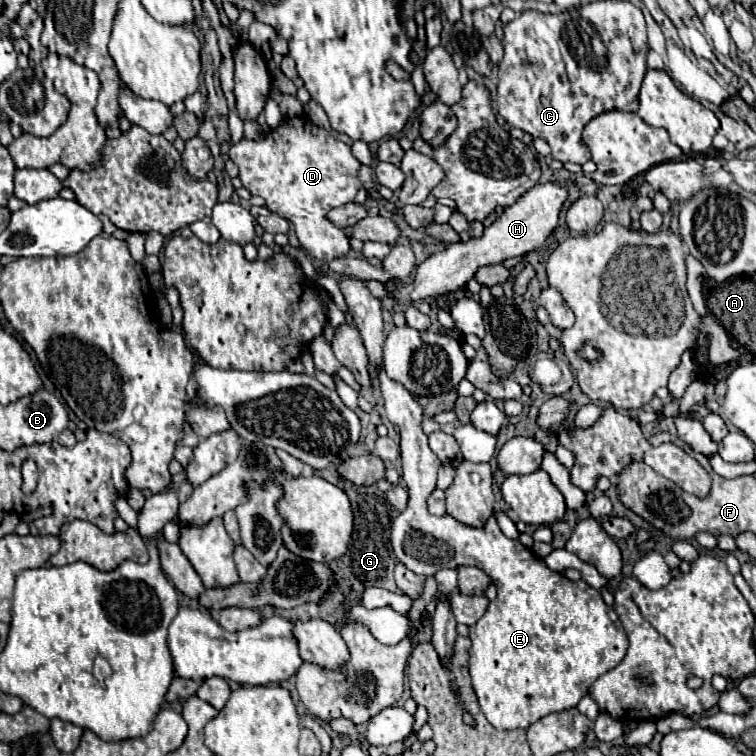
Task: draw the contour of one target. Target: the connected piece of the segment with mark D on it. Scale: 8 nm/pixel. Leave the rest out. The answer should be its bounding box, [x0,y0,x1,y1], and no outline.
[229,116,361,262]

